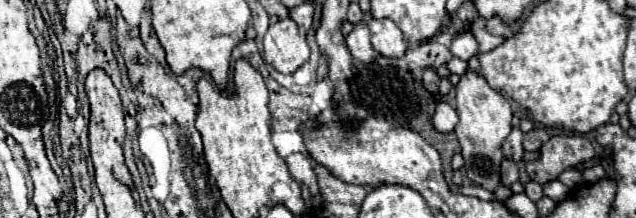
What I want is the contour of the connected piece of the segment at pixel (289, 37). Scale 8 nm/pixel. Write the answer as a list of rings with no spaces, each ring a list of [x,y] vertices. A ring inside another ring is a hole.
[[[292,19],[272,21],[264,35],[264,59],[280,73],[294,73],[310,57],[306,37]]]

